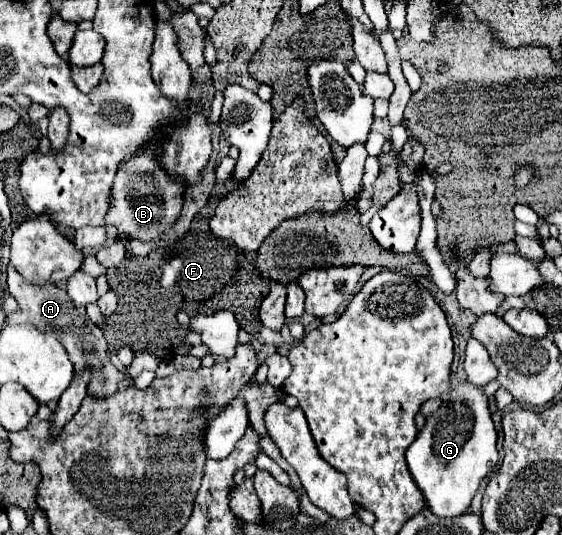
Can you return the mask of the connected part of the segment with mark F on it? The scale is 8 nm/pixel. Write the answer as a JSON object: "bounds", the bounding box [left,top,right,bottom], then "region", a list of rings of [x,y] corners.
{"bounds":[103,198,269,360],"region":[[[211,198],[209,204],[195,214],[187,234],[171,246],[159,246],[145,258],[125,258],[121,266],[107,270],[109,286],[119,294],[119,306],[107,320],[107,328],[103,328],[111,354],[123,346],[129,346],[135,354],[147,352],[161,360],[187,354],[191,348],[183,342],[187,330],[175,322],[175,310],[181,308],[193,314],[213,314],[223,308],[235,308],[235,318],[245,332],[257,334],[263,328],[257,316],[267,296],[269,280],[257,272],[255,264],[247,260],[233,242],[211,234],[209,218],[215,206]]]}

